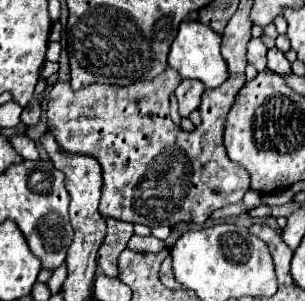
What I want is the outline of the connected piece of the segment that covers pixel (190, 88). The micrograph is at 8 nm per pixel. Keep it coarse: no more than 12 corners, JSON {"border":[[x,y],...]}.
{"border":[[182,80],[176,88],[180,116],[200,106],[202,82]]}

